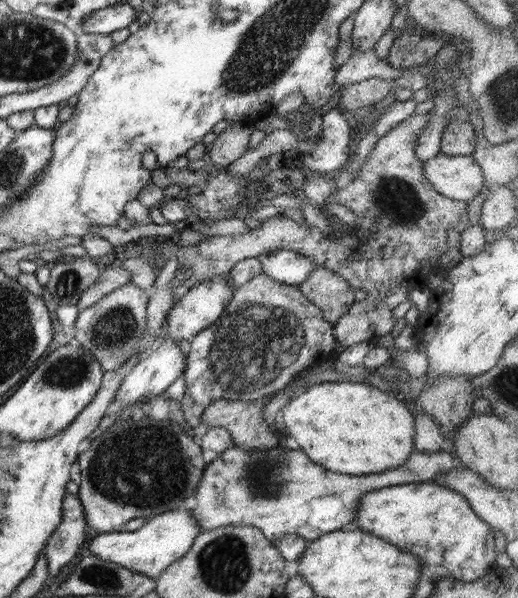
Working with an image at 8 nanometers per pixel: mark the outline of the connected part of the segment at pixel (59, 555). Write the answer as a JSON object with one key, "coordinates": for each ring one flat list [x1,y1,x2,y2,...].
{"coordinates":[[67,493,63,497,63,520,51,533,44,553,48,560,49,579,55,578,59,571,67,566,83,546,87,535,85,511,77,495]]}

